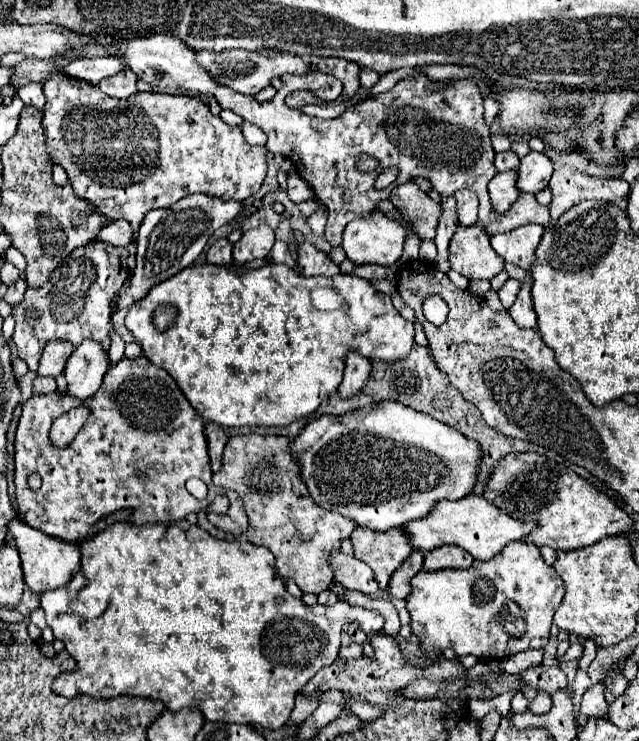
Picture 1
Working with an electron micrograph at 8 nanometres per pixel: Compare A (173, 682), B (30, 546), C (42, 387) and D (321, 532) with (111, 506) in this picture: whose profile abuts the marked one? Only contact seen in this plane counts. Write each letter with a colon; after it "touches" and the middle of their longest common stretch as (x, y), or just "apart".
A: touches (154, 523)
B: touches (45, 533)
C: touches (45, 394)
D: touches (243, 507)

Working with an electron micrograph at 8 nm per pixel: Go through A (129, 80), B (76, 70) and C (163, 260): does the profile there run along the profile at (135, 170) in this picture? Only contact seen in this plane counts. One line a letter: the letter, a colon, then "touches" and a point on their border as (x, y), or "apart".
A: touches (114, 97)
B: touches (75, 79)
C: touches (186, 197)

